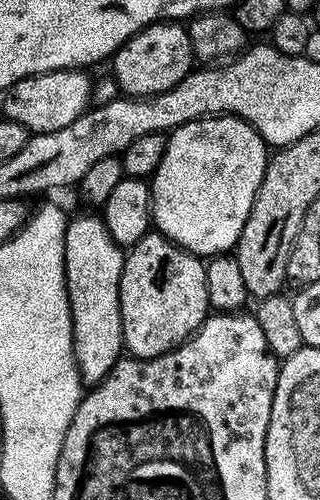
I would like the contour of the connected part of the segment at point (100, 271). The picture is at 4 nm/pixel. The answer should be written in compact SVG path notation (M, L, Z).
M75 216L68 221L64 239L64 277L72 311L72 341L80 379L95 386L105 380L125 351L120 313L120 279L125 249L110 238L103 219Z

